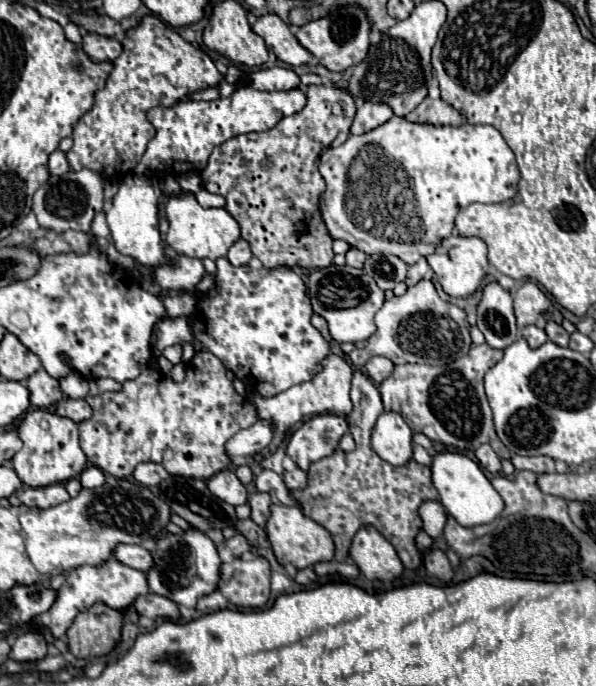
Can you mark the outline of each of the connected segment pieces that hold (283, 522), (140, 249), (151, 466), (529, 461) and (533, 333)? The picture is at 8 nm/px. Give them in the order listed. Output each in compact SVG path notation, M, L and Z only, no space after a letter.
M274 503L270 509L272 509L272 515L268 519L266 533L280 565L292 563L296 569L306 569L316 563L334 559L334 541L330 533L322 529L316 521L306 517L298 507L284 507L280 503Z
M128 175L120 183L120 189L112 201L112 209L106 213L116 249L124 255L134 257L138 263L148 265L150 269L166 261L164 245L158 233L158 197L160 185L154 175Z
M142 463L134 469L134 479L146 487L154 487L168 479L168 471L160 463Z
M512 457L512 465L518 471L532 471L536 475L540 473L554 473L554 461L550 457Z
M536 325L524 327L524 329L522 329L522 337L526 339L526 343L528 343L532 349L536 349L536 347L540 347L540 345L544 345L544 343L548 341L546 333L544 333L542 329L538 329Z

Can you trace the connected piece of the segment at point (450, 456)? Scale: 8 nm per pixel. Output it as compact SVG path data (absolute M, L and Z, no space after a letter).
M438 453L432 461L432 481L440 493L440 503L444 509L464 527L476 527L492 523L504 509L504 501L492 483L486 479L484 471L462 453Z

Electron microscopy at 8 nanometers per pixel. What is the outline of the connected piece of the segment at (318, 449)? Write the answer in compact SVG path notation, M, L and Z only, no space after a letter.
M316 415L290 437L286 453L302 471L308 471L314 461L320 461L336 451L338 441L346 431L348 423L344 417Z

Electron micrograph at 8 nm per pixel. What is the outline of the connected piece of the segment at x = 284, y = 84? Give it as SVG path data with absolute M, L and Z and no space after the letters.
M272 67L272 69L260 69L256 73L250 73L252 87L262 91L290 91L300 87L300 77L292 69Z

